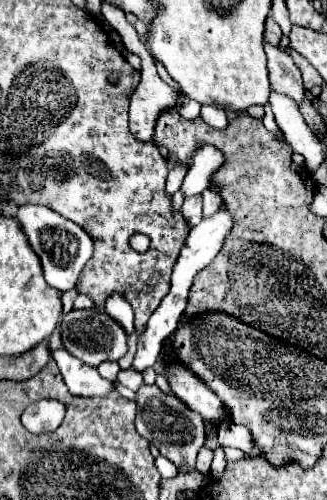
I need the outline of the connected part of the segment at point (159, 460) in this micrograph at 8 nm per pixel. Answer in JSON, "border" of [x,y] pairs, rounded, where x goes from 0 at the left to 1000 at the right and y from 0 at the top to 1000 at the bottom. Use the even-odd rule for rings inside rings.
{"border":[[[480,912],[474,916],[474,928],[480,928],[480,940],[486,940],[486,948],[498,952],[498,956],[535,956],[541,952],[541,936],[535,936],[535,928],[517,920],[517,916],[505,916],[505,912]]]}

